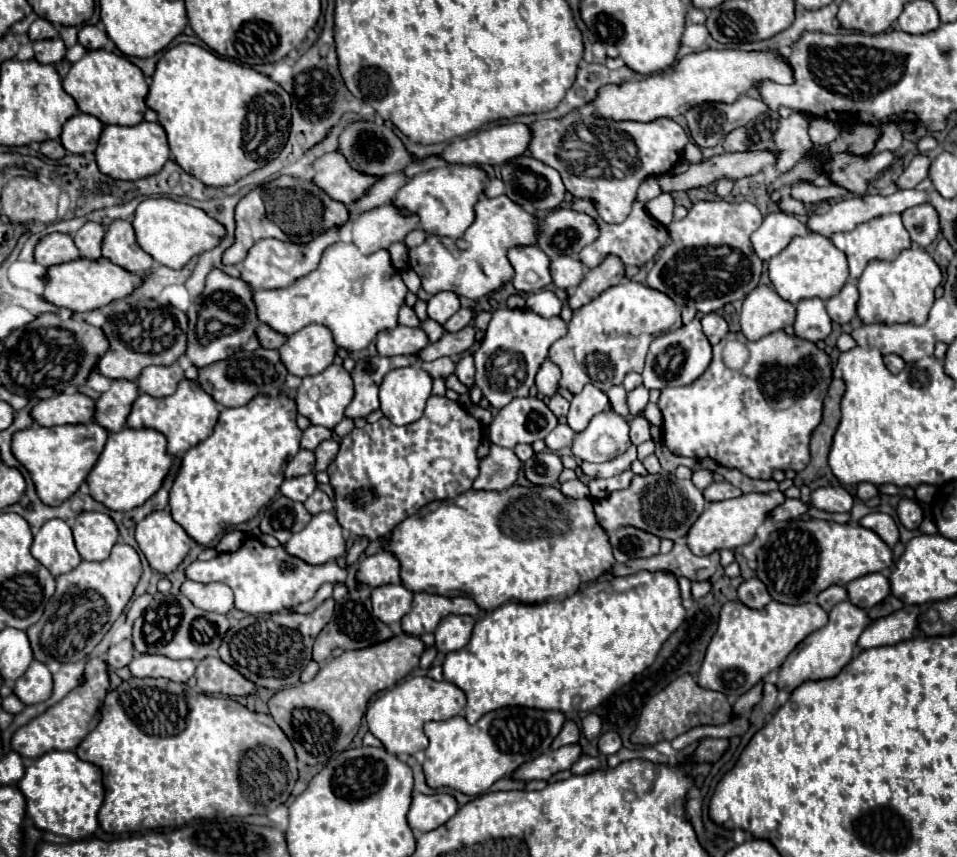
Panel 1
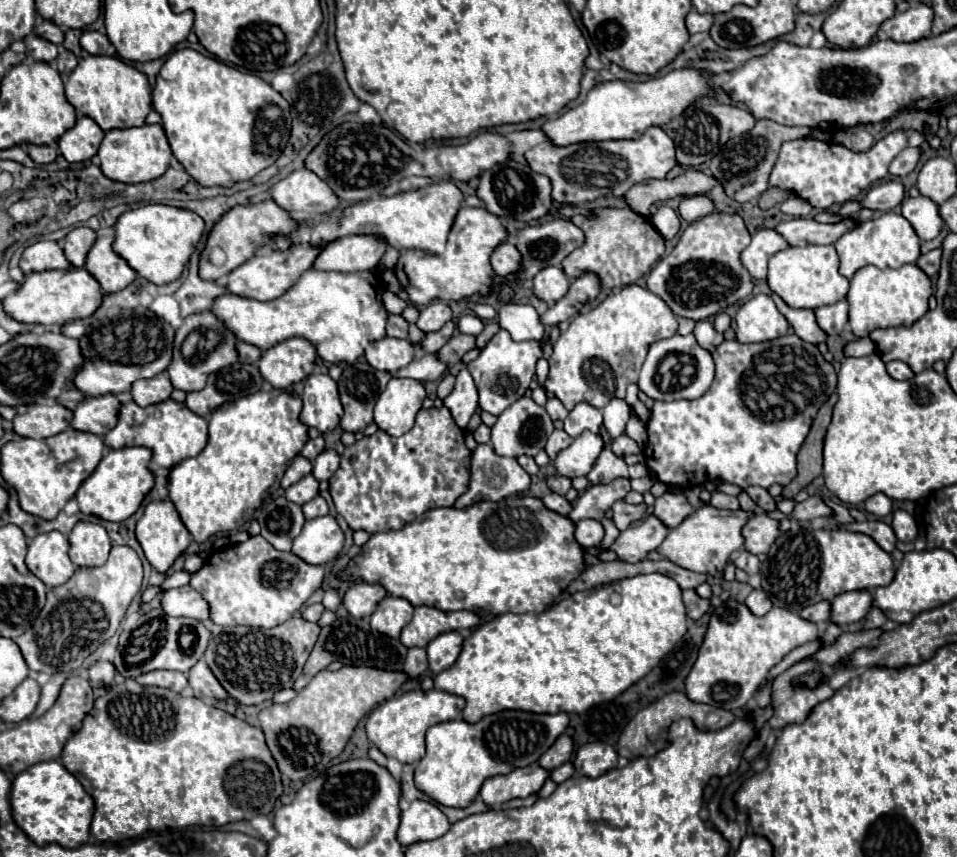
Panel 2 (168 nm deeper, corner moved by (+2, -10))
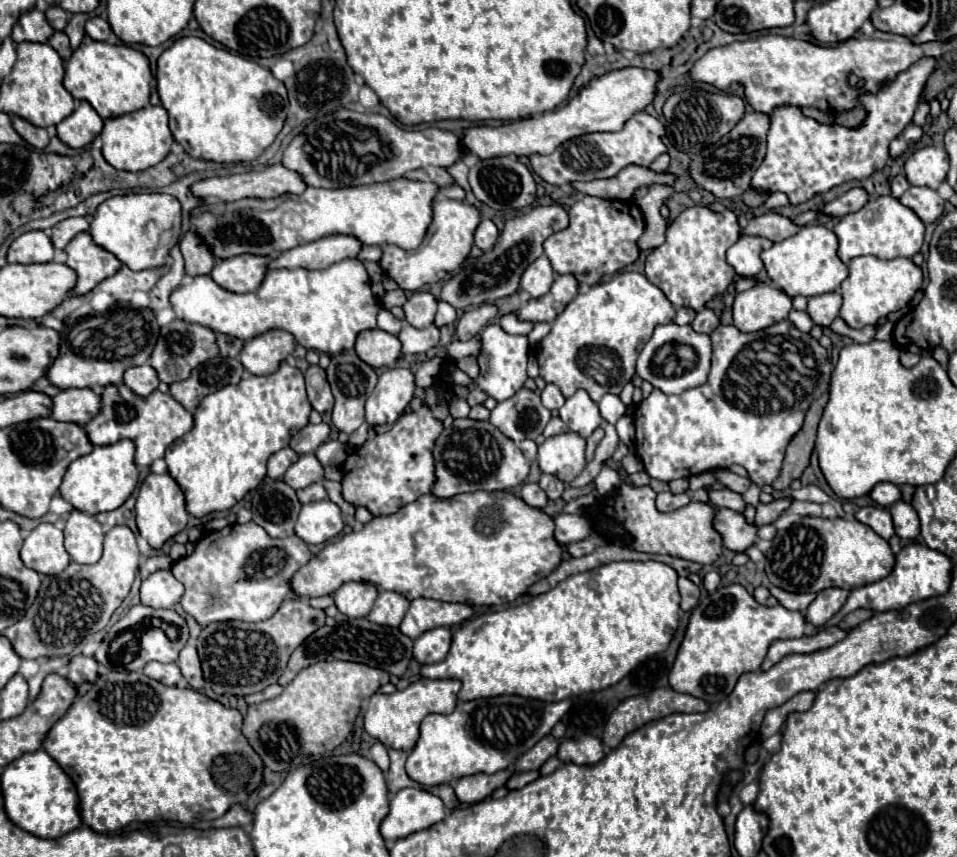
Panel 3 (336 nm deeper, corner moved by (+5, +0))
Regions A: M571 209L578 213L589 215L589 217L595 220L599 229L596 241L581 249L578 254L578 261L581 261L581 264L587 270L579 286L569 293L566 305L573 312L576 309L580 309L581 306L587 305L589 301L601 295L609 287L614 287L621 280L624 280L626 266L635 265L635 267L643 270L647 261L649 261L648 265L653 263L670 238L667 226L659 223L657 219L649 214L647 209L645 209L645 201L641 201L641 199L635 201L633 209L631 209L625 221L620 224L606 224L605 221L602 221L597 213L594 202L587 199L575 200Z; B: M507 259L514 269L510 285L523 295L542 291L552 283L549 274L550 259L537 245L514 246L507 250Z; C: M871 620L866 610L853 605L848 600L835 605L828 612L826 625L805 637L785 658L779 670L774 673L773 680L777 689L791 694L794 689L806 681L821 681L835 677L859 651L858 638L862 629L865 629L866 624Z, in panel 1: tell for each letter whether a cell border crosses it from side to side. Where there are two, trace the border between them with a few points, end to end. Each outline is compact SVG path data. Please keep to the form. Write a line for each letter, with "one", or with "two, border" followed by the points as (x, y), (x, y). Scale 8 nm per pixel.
A: two, border (626, 265), (614, 255), (608, 255), (599, 264), (587, 269)
B: one
C: one

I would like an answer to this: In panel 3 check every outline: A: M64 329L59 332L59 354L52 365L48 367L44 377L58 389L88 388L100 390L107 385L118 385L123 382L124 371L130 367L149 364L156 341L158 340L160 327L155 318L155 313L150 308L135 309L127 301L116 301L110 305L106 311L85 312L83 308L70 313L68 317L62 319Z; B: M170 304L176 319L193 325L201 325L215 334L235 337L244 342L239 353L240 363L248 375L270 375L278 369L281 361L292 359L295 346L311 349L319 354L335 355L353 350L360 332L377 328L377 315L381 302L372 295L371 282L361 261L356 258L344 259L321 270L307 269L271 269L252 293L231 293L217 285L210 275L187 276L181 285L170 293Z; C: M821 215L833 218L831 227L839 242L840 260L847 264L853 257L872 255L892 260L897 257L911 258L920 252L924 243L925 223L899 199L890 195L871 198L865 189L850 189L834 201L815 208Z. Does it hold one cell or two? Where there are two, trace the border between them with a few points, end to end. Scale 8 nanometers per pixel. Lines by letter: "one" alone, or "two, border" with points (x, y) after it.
A: one
B: two, border (244, 342), (266, 330), (278, 328), (287, 330), (296, 343)
C: two, border (870, 197), (860, 208), (848, 212), (834, 221)

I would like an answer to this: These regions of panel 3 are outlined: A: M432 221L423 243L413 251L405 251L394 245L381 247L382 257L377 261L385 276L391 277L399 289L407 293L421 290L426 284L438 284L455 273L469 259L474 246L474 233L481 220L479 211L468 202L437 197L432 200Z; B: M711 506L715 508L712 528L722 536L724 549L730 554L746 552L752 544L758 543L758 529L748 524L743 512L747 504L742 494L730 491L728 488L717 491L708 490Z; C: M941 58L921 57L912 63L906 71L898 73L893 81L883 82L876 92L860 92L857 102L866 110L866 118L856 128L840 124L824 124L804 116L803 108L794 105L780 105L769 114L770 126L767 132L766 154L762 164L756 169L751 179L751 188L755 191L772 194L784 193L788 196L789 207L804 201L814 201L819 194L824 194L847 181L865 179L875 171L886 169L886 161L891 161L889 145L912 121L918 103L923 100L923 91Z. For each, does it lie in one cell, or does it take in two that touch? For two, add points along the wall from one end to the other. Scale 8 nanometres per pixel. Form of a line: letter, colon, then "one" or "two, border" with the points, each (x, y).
A: one
B: two, border (715, 508), (732, 508), (742, 513)
C: one

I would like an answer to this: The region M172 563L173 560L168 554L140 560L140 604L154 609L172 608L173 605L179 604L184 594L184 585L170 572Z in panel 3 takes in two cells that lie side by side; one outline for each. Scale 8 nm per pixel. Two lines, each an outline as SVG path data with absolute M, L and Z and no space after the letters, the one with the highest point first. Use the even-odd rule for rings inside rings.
M168 554L166 555L154 555L148 558L142 558L140 560L139 566L139 576L144 579L154 573L154 571L158 571L158 569L170 569L172 566L173 560L170 559Z
M158 569L142 580L140 604L159 608L172 608L179 604L184 594L184 585L172 575L170 569Z

